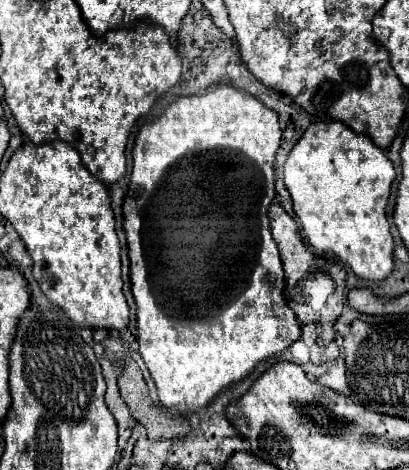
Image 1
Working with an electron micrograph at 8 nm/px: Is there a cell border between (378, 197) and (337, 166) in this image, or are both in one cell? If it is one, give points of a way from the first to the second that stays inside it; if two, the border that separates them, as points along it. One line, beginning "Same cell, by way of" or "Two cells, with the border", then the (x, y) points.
Same cell, by way of (365, 195), (347, 183)

